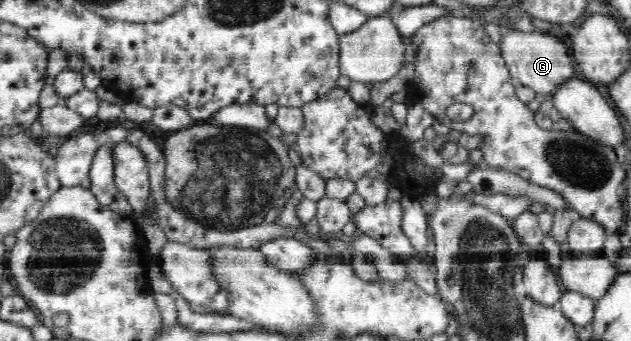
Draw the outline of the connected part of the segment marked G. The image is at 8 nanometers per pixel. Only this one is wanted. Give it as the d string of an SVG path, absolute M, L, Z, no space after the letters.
M520 26L508 30L502 28L500 48L502 58L513 79L531 87L535 93L545 95L546 98L555 95L557 89L561 89L565 83L569 83L579 74L575 70L575 60L571 57L571 51L565 42L551 33L539 33L531 28L524 30Z

